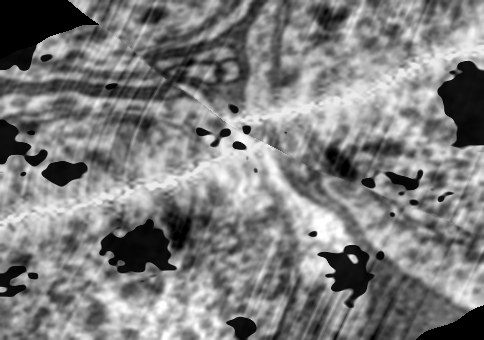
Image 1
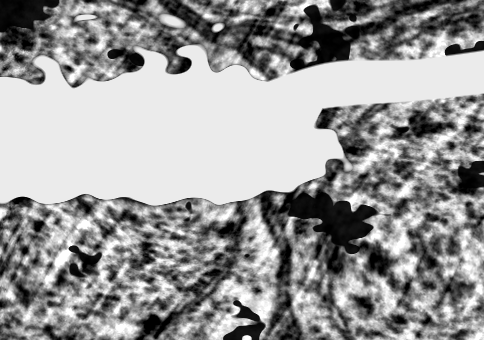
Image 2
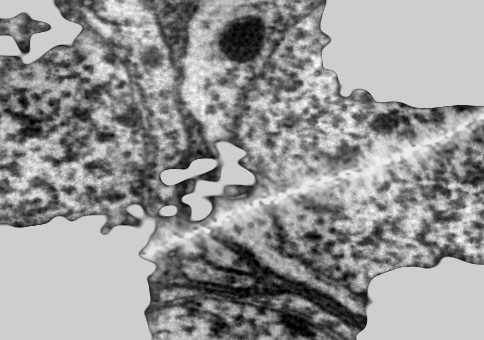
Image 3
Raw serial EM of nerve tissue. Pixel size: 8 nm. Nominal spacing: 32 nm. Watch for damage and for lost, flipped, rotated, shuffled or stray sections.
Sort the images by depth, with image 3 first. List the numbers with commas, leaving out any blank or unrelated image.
3, 1, 2

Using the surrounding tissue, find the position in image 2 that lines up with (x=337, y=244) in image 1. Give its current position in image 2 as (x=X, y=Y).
(x=264, y=282)

